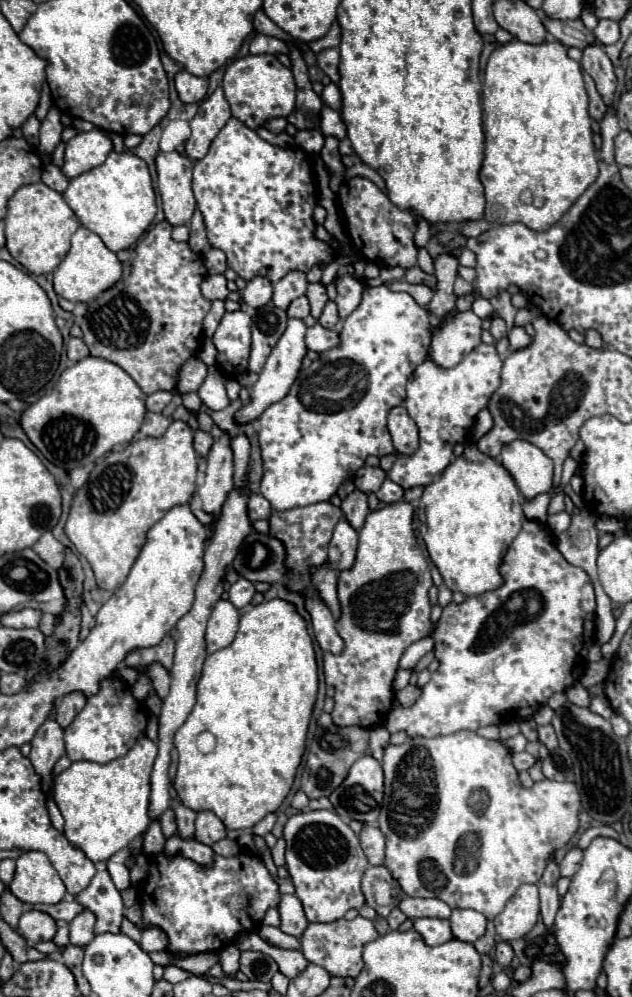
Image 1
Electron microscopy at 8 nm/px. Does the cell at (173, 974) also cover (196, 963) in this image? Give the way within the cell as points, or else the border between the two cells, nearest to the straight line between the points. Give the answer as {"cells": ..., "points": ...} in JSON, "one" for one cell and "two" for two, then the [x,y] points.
{"cells":"two","points":[[171,963],[180,966],[185,970],[188,970],[189,972],[191,972],[191,974],[194,975]]}

